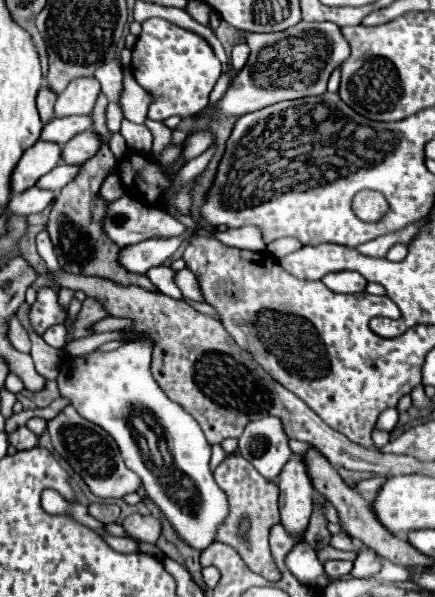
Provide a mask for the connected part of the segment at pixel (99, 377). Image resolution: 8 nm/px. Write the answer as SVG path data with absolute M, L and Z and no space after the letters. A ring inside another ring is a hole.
M135 340L123 344L115 352L91 352L87 356L81 356L79 360L69 360L61 366L57 378L59 390L63 398L71 400L75 410L85 420L91 420L115 438L127 468L141 476L147 496L161 508L161 512L187 540L187 544L197 550L205 550L217 532L217 524L221 524L221 520L225 520L229 512L227 496L215 484L209 470L211 444L207 442L201 426L197 424L197 420L193 420L193 416L183 412L181 406L173 404L161 392L161 388L157 388L153 376L149 376L151 350L153 340ZM135 408L149 410L163 426L167 450L173 458L171 464L157 468L143 462L141 446L137 444L129 426L129 416Z

